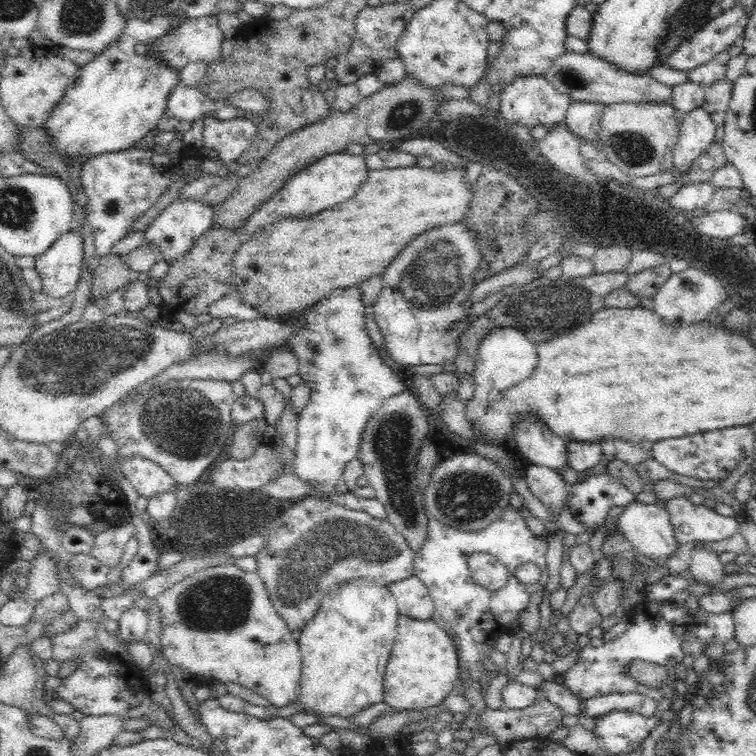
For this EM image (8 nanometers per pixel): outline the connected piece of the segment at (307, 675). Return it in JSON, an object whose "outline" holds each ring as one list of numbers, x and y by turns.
{"outline":[[358,579,354,583,340,583,336,590,333,588,332,592,328,591,314,618,308,619,297,640,301,656,301,676,299,696,294,703,305,707,302,712,349,719,360,710,383,702,385,668,391,654,390,648,398,634,398,616,400,613,396,597,382,583]]}

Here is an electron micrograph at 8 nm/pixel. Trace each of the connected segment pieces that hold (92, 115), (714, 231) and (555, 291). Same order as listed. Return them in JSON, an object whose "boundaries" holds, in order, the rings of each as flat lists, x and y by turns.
{"boundaries":[[[173,13,150,20,130,18,114,42,80,67,79,74,66,87,62,100,50,110,42,126,49,133,51,146,61,154,61,160,66,155,67,158,93,157,130,148,157,127,158,120,165,115,168,98,179,82,179,71,162,61,154,61,138,49,180,24,181,20]],[[718,210,700,216,690,216,692,224,700,235,708,238,729,239,742,234,748,228,748,219,738,211]],[[626,270,610,274,594,274,588,278,560,277,549,280,540,276,524,288,517,288,510,296,504,296,496,306,485,314,477,316,458,339,456,369,458,375,473,375,480,341,496,327,519,328,532,342,550,340,554,336,564,334,566,330,576,327,588,320,594,312,604,307,604,298,614,290,623,288,629,279]]]}

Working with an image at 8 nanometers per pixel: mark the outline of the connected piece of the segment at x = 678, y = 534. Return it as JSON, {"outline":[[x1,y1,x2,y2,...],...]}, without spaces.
{"outline":[[680,496,665,502,665,507,670,513,670,522,674,527,673,533,675,539,680,545,686,542,720,542,730,538,738,529,739,517,726,517,719,515,714,509,706,508,703,505,696,506,692,504,689,496]]}

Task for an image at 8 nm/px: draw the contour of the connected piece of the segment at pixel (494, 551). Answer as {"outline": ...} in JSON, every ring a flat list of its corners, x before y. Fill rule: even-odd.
{"outline":[[511,505,506,506,502,514,493,520,488,526,482,530,464,531,456,530,450,526,442,524,435,518,428,520,428,534,424,544,420,546,420,550,415,553,413,560,414,575,416,575,428,587,430,596,433,600,434,610,432,620,434,623,445,630,449,637,453,640,453,645,457,650,459,662,459,678,471,678,473,682,479,682,482,676,482,669,478,662,486,656,486,652,490,648,495,648,496,640,501,638,503,634,510,635,510,626,514,620,518,620,520,612,526,608,530,596,537,590,545,587,548,582,548,566,546,565,546,549,552,540,552,535,543,532,540,536,535,536,530,532,524,517,516,508],[474,552,484,552,486,555,496,557,502,564,506,565,509,572,507,583,498,590,490,591,480,586,472,577,468,568,468,557],[525,562,534,562,541,570,541,577,537,583,525,584,518,581,516,577,516,568]]}

